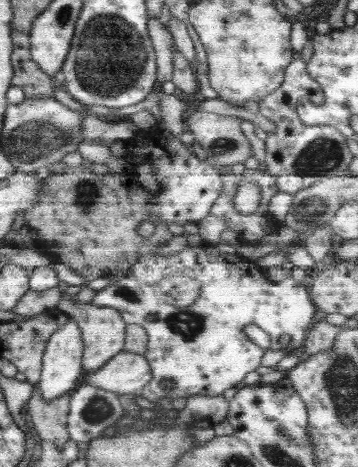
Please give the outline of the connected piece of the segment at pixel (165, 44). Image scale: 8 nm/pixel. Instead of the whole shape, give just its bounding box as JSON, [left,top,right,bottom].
[149,17,177,83]

